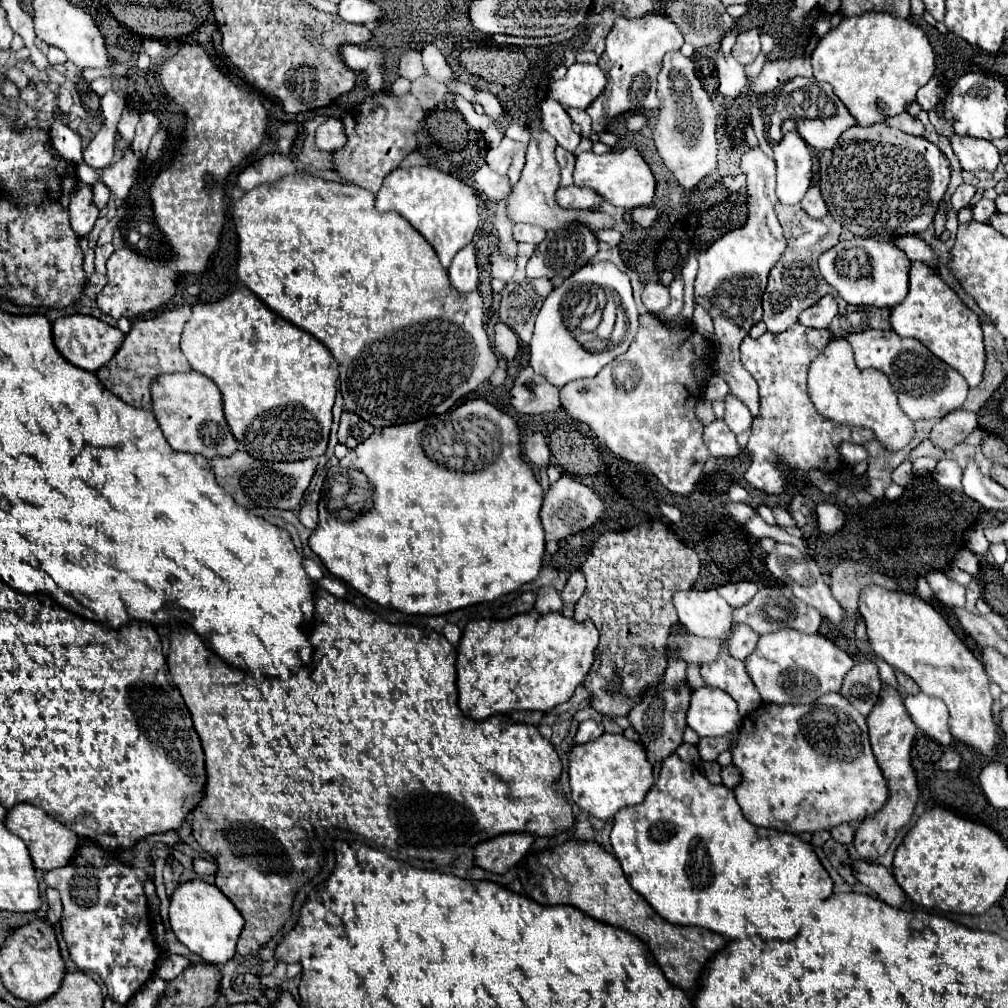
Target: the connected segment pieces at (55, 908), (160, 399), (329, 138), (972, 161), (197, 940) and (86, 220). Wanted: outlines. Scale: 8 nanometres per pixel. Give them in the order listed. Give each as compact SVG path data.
M48 888L46 890L46 898L48 898L48 912L46 912L46 918L52 920L52 922L58 922L60 920L60 914L62 914L62 904L60 904L60 896Z
M198 372L164 374L152 384L152 412L174 450L188 454L202 454L204 458L232 456L238 450L236 438L228 428L222 410L222 394L218 386Z
M328 118L322 126L316 130L316 148L320 152L330 152L334 154L336 150L346 146L346 134L344 134L344 124L338 118Z
M952 136L950 142L952 142L954 154L958 156L958 160L962 164L962 170L996 172L996 168L1000 164L1000 152L992 142L966 138L966 136Z
M200 878L180 884L170 896L170 926L174 936L194 954L210 964L224 964L236 952L238 934L244 926L240 912L234 904L214 886Z
M78 182L70 194L70 224L78 236L84 236L92 230L98 218L98 208L92 200L92 186Z

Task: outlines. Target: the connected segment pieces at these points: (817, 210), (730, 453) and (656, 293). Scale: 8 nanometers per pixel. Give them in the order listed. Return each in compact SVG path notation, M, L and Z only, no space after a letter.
M810 188L810 190L804 194L804 198L802 198L800 206L802 206L802 210L804 210L808 216L818 218L818 220L820 220L820 218L824 218L824 216L826 216L826 212L828 212L818 188Z
M714 420L710 426L704 428L703 440L714 458L732 458L741 452L736 444L736 436L722 420Z
M648 282L644 286L644 292L642 292L642 302L644 306L652 312L652 314L658 314L660 310L664 310L670 302L670 294L668 294L668 288L664 284L654 284L654 282Z

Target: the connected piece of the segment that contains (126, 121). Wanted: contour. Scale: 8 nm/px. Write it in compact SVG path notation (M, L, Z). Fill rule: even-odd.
M124 110L122 118L120 118L120 122L118 122L118 132L120 132L128 142L132 142L132 138L134 138L134 126L136 126L138 120L140 120L140 116L138 116L136 110Z

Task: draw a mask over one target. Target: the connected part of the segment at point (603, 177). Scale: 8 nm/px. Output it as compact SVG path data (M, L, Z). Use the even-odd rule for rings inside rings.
M624 148L608 154L578 154L574 168L574 184L596 190L612 207L622 208L623 213L638 206L650 206L656 194L656 178L636 148Z

